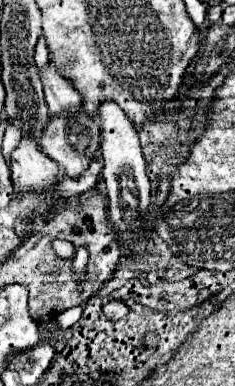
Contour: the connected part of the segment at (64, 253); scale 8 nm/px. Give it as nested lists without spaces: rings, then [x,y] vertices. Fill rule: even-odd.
[[[54,240],[52,248],[54,248],[54,252],[56,252],[62,260],[72,260],[74,254],[76,254],[74,244],[70,244],[68,240]]]

